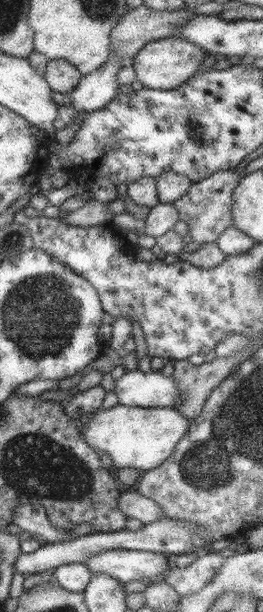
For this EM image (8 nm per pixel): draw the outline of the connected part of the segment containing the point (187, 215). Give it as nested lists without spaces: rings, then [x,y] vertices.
[[[230,169],[217,171],[199,182],[192,181],[190,188],[172,203],[178,211],[178,218],[186,223],[192,241],[202,244],[215,242],[224,229],[233,226],[230,205],[239,180],[239,175]]]

